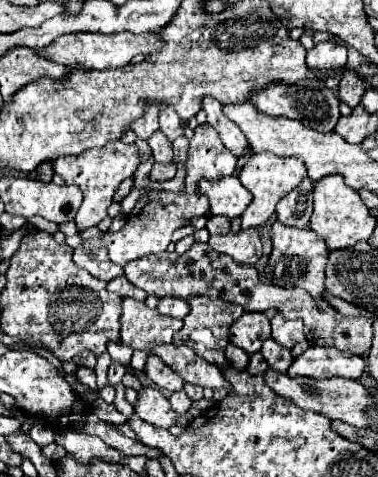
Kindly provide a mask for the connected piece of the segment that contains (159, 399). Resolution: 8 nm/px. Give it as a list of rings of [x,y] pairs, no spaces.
[[[143,387],[139,391],[135,413],[147,423],[153,423],[155,427],[163,427],[163,429],[169,429],[171,425],[187,427],[193,419],[191,415],[183,415],[183,417],[175,415],[175,411],[171,411],[169,399],[159,389],[153,389],[153,387]]]

